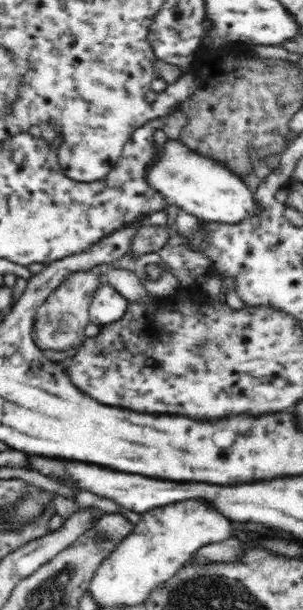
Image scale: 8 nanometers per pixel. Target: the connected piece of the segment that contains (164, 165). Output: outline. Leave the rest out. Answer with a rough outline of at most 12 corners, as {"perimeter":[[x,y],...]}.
{"perimeter":[[180,139],[146,180],[204,222],[258,215],[243,179]]}

